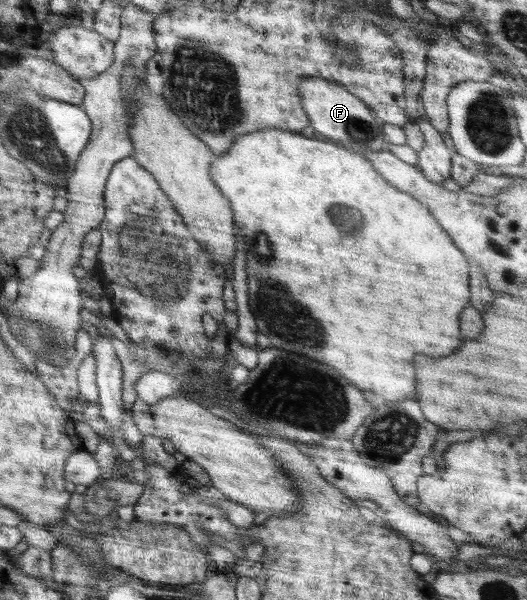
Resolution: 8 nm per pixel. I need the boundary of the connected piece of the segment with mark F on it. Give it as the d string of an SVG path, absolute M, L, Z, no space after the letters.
M305 78L298 86L303 110L308 116L311 128L315 128L325 138L331 138L350 151L364 154L384 149L382 123L359 98L334 81L321 78Z

